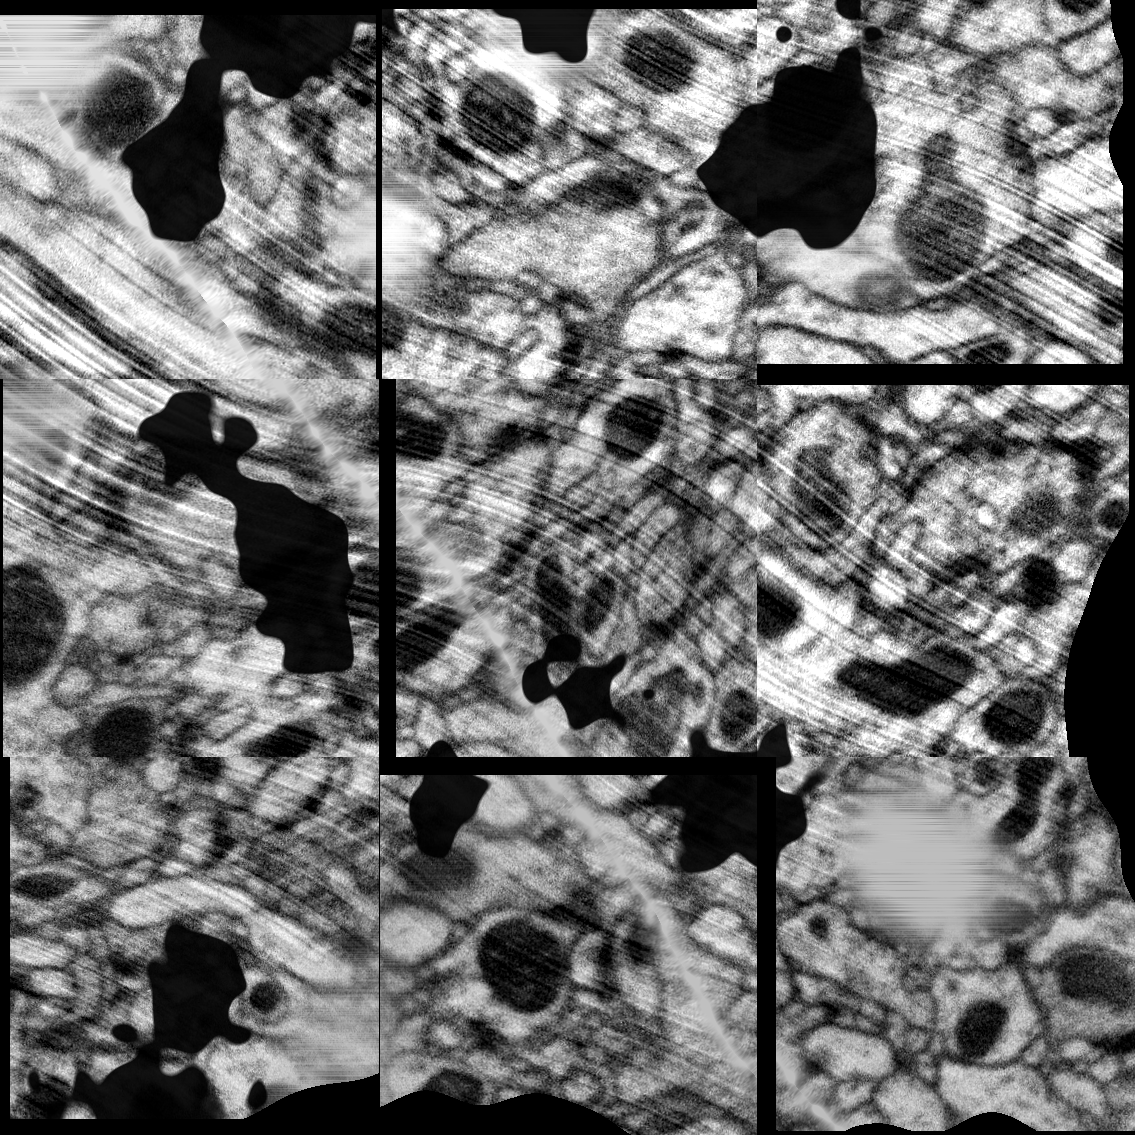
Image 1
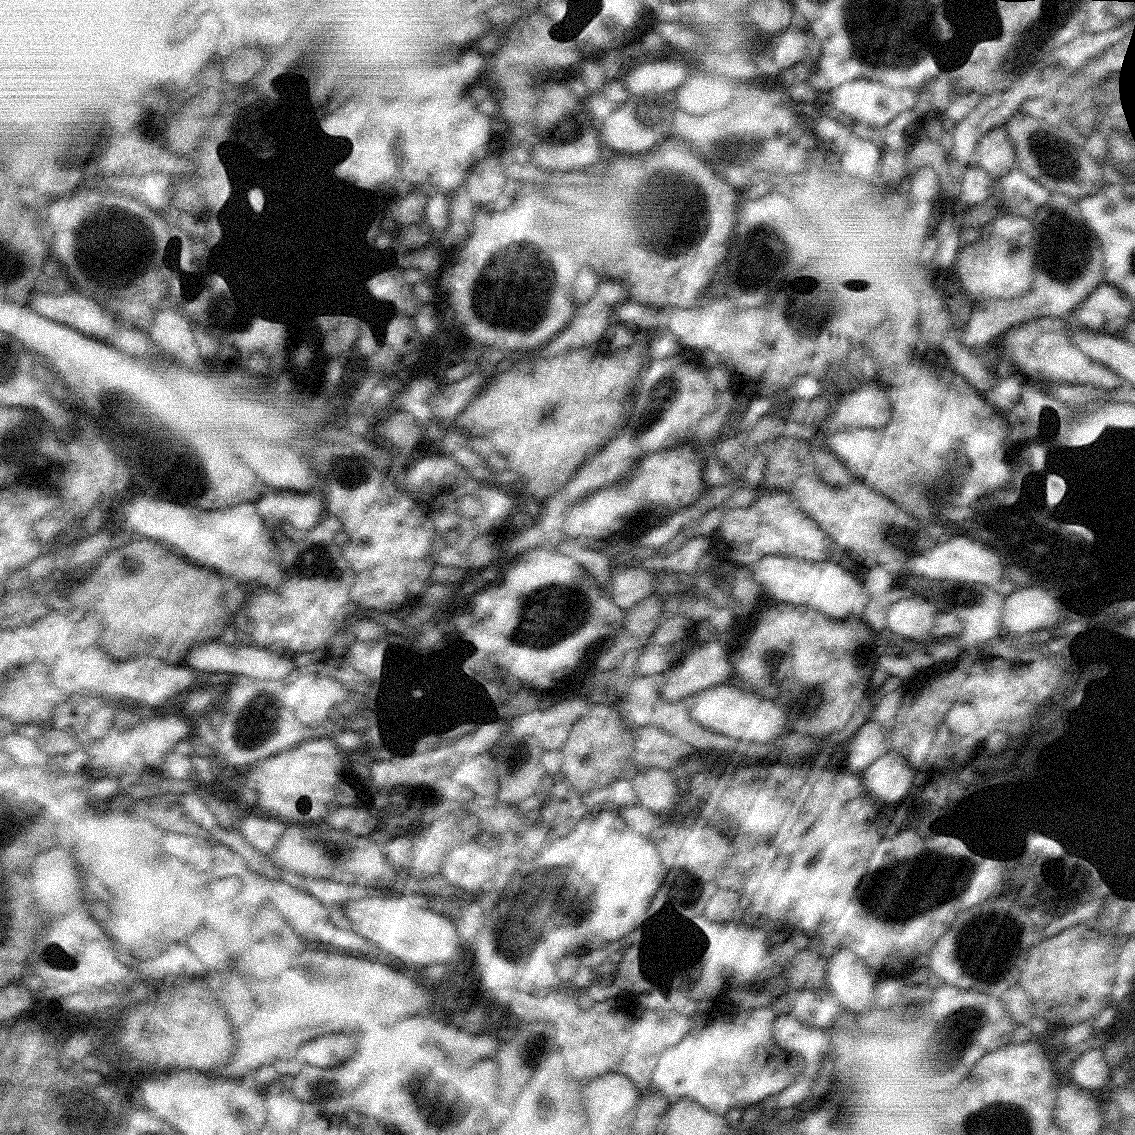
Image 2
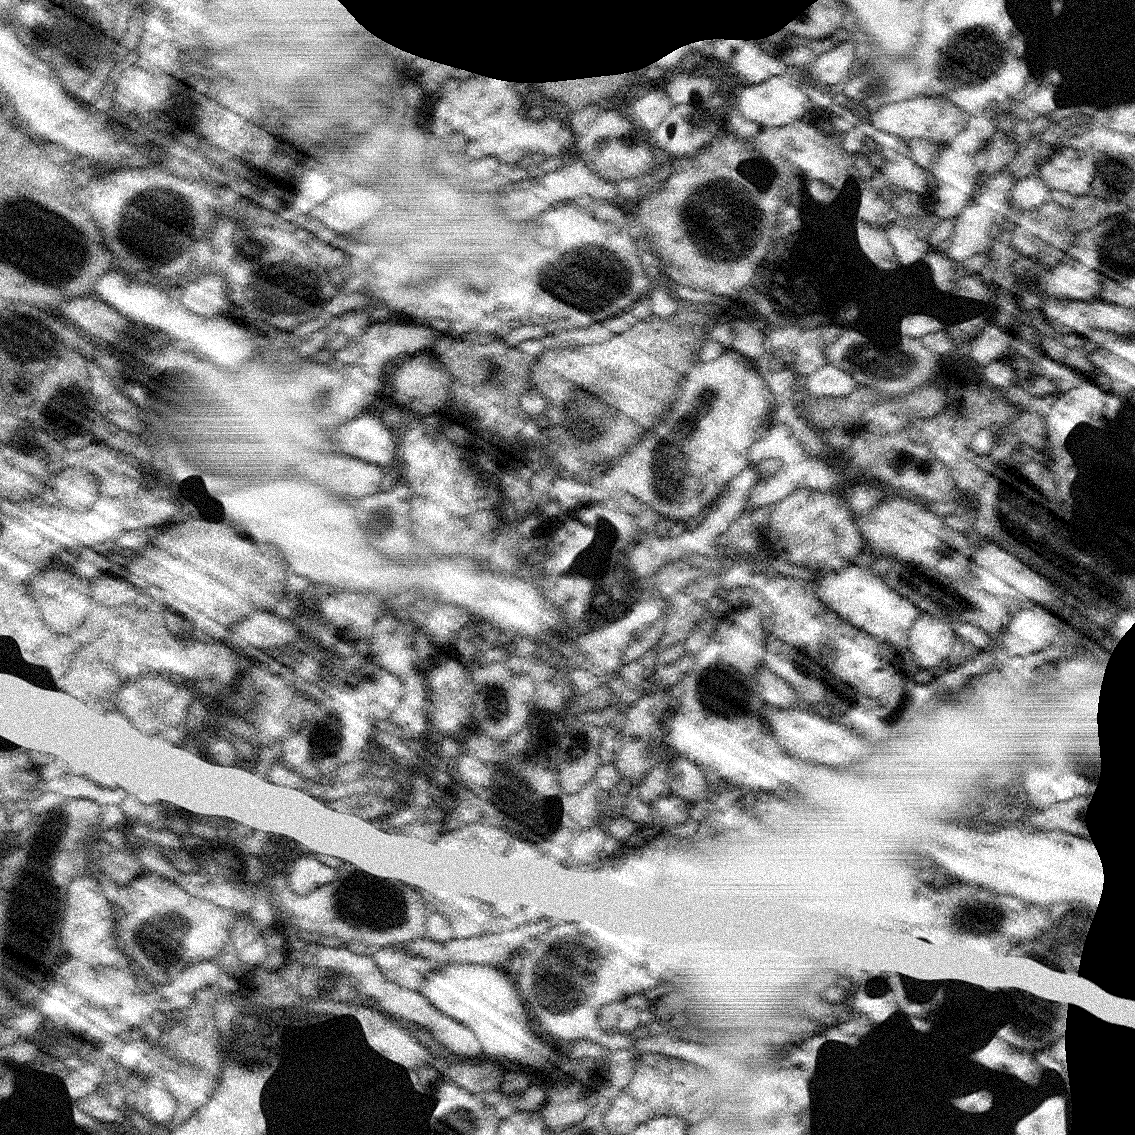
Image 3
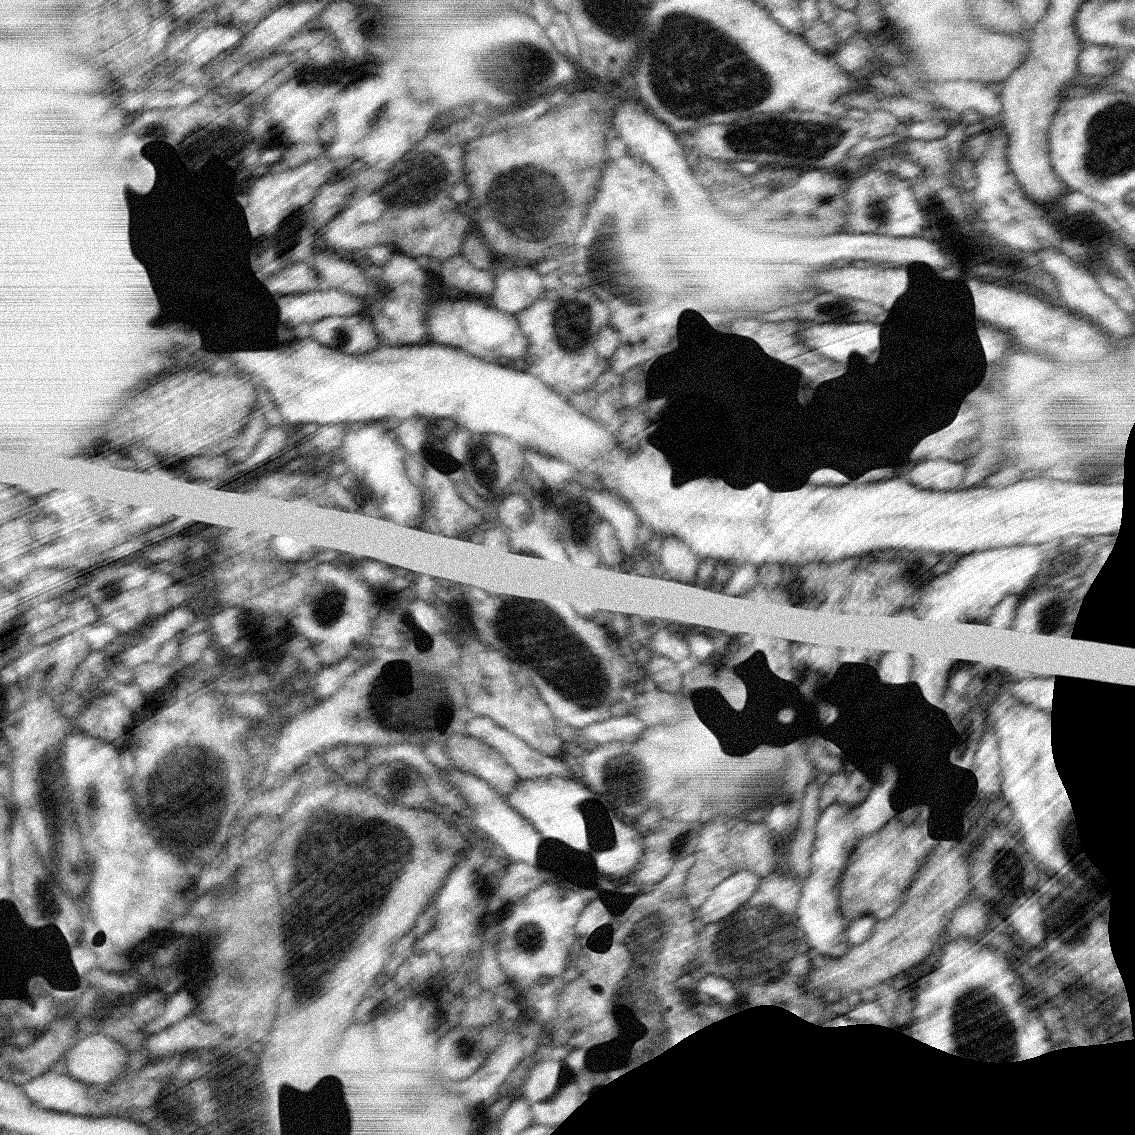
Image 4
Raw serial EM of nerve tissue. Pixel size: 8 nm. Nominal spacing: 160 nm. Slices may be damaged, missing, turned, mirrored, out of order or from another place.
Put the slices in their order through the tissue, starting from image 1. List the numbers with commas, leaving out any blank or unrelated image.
1, 2, 3, 4

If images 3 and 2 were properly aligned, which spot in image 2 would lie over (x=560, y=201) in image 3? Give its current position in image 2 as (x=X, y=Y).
(x=496, y=208)

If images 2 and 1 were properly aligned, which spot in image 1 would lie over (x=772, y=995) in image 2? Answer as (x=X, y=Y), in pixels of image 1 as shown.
(x=845, y=788)

